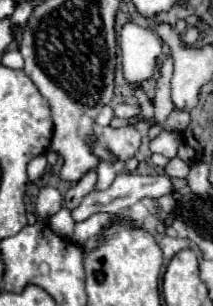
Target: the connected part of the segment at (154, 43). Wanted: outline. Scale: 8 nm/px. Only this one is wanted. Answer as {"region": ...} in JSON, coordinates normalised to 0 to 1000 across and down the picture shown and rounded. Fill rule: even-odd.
{"region":[[[592,69],[563,101],[563,160],[573,239],[610,278],[723,258],[761,180],[761,134],[723,101],[657,88],[629,69]]]}

